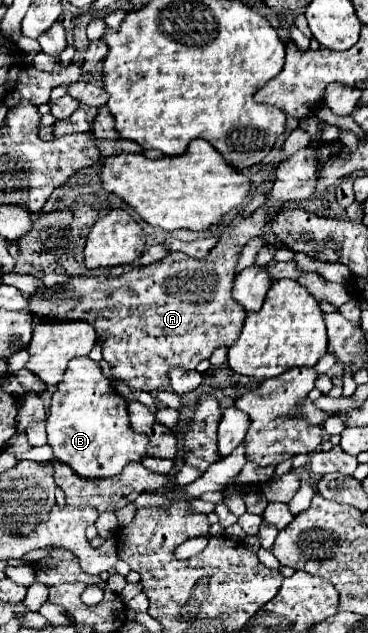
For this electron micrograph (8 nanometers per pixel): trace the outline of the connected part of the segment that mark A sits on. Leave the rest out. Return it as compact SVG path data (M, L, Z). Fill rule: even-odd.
M319 138L279 164L275 172L277 180L267 194L265 206L247 220L235 218L233 226L221 234L207 258L197 260L183 252L171 252L161 262L133 266L119 278L73 276L65 284L51 288L39 286L29 296L27 312L47 322L89 322L97 332L97 340L103 344L103 360L111 366L113 380L121 380L129 388L143 392L167 390L171 368L195 370L217 348L229 348L239 338L247 314L231 298L237 256L247 240L263 232L263 222L267 222L265 210L277 210L285 202L305 200L315 192L317 142Z

